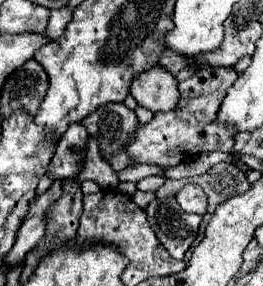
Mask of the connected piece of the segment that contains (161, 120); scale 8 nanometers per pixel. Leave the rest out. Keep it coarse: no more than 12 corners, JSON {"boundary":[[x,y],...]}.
{"boundary":[[233,67],[195,71],[179,103],[139,123],[105,161],[177,167],[231,153],[237,129],[215,123]]}

